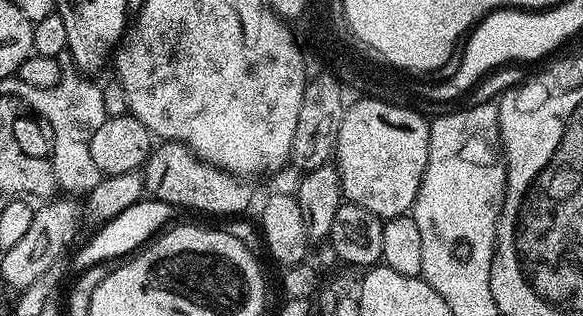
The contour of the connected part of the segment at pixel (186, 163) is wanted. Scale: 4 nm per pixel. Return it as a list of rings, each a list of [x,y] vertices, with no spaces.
[[[163,141],[152,150],[141,168],[143,185],[151,199],[167,202],[173,208],[188,207],[191,211],[204,211],[207,215],[235,217],[251,203],[250,182],[238,175],[230,175],[220,167],[198,159],[185,143]]]

